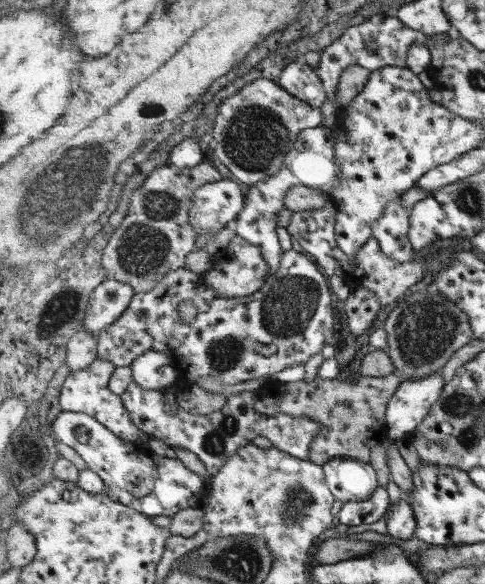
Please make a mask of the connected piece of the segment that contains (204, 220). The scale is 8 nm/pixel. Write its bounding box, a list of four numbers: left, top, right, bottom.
[191,178,246,237]

